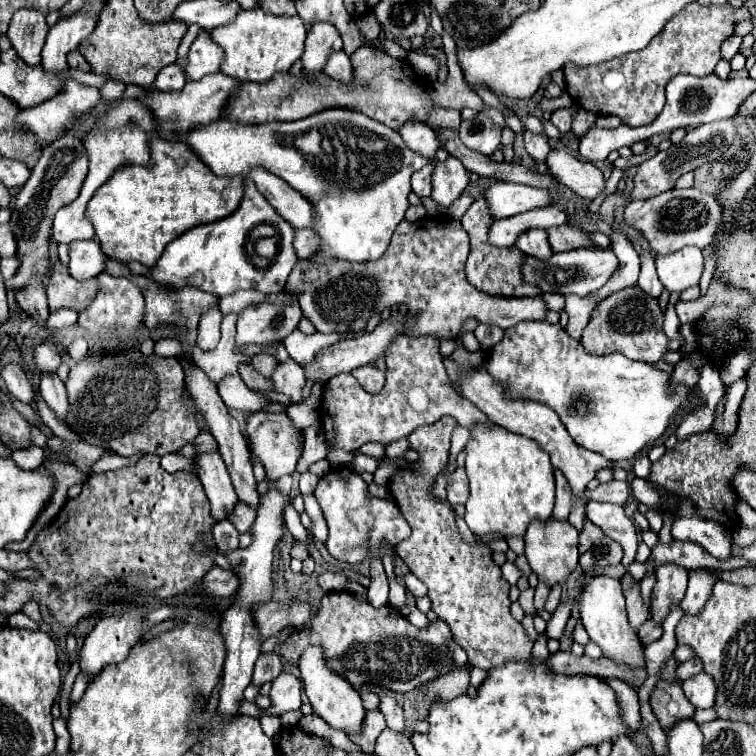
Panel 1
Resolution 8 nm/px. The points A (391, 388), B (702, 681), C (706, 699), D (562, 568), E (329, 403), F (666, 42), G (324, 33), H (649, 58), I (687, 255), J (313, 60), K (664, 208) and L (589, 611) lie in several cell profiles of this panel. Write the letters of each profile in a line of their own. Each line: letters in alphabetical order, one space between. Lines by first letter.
A E
B C
D
F H
G J
I
K
L

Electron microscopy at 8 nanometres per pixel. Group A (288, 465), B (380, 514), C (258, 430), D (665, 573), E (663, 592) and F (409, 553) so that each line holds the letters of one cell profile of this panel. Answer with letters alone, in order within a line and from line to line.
A C
B
D E
F

